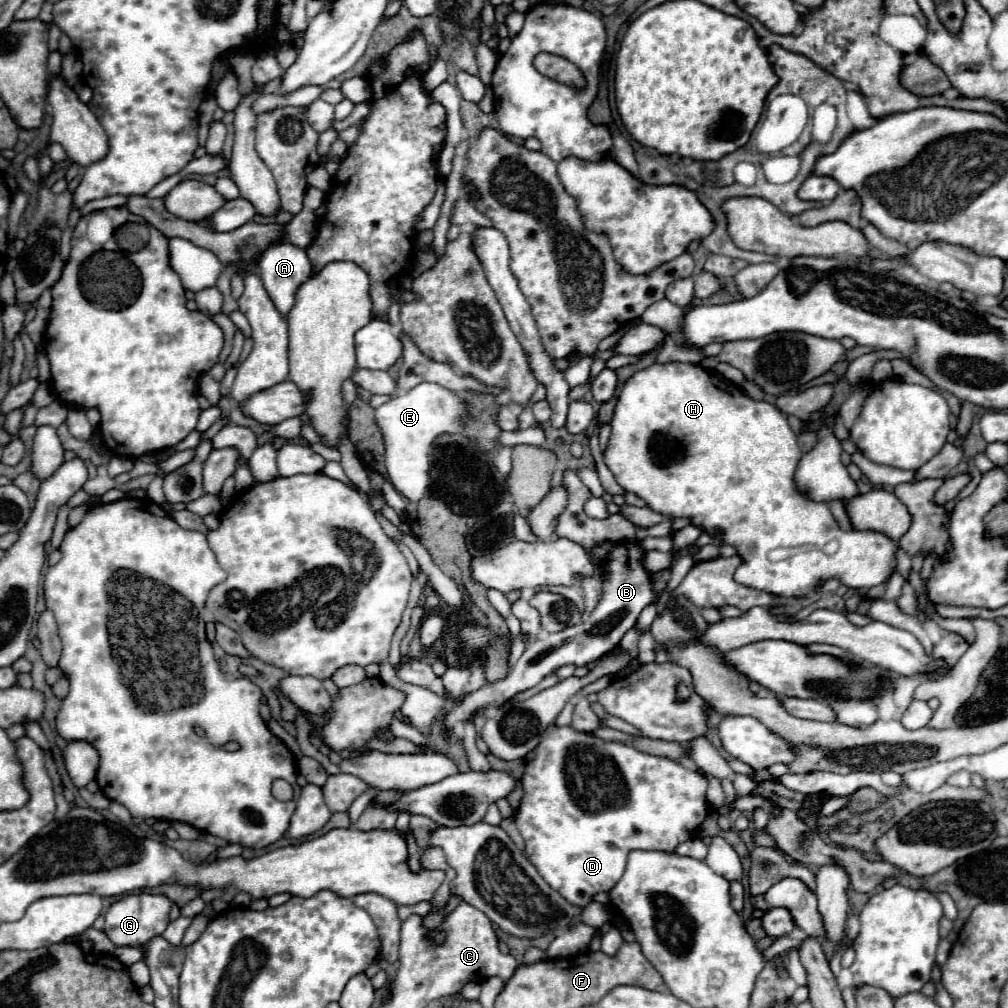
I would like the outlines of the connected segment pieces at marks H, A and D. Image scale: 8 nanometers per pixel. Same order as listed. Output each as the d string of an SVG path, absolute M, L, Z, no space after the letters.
M655 362L649 368L635 372L621 386L621 392L619 392L619 398L617 398L617 404L613 410L613 418L611 418L611 436L609 436L607 450L605 450L605 464L613 472L619 486L623 486L623 490L629 490L629 492L637 494L639 498L643 498L647 502L647 508L651 508L653 512L659 512L667 518L689 518L693 526L711 534L721 544L733 546L737 550L737 556L741 558L741 564L737 566L733 578L735 578L735 582L739 582L743 586L749 586L749 588L755 588L755 590L761 590L761 592L767 592L767 594L773 594L779 598L803 598L809 592L817 590L829 578L837 578L841 584L845 584L849 588L871 588L871 586L885 582L889 578L891 570L895 568L897 542L893 542L885 534L871 532L871 530L851 530L851 532L843 530L837 524L837 520L833 518L827 502L815 502L807 496L807 492L799 490L795 484L795 468L797 468L797 462L801 460L801 454L803 452L797 444L795 432L789 428L785 414L781 410L777 410L775 404L751 400L735 384L725 384L717 374L713 374L713 372L709 374L699 364L683 364L683 362L659 364L659 362Z
M287 242L271 244L263 252L257 270L269 298L283 316L293 308L299 286L305 284L311 276L311 266L305 250Z
M549 726L549 730L545 730L545 734L541 736L541 742L535 748L535 752L537 752L535 758L531 762L527 762L525 774L521 776L521 786L523 786L525 796L523 796L523 802L517 810L515 826L519 828L519 832L525 840L527 858L539 870L543 880L553 890L557 890L565 900L569 900L571 904L575 904L579 908L587 906L595 894L609 890L609 886L613 886L613 882L617 882L617 878L621 878L621 874L625 872L627 854L631 850L675 850L677 844L685 842L689 836L693 836L697 832L697 826L709 814L709 808L707 808L707 802L705 802L705 790L707 790L705 776L697 774L693 768L681 766L675 760L659 758L659 756L651 756L651 754L641 754L639 750L633 750L631 746L625 746L625 744L619 744L619 742L605 742L601 738L593 738L587 732L577 732L571 726L563 726L563 728Z

